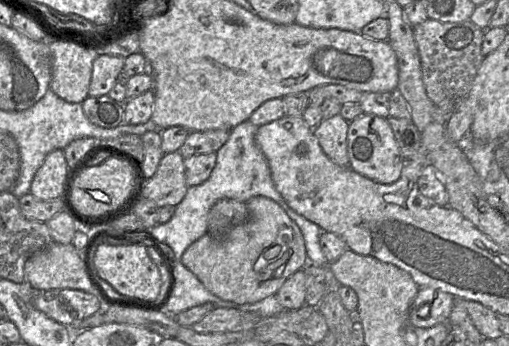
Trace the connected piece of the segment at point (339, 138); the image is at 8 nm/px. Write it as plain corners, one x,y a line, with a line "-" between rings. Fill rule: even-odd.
339,114
324,119
314,129
314,134
325,154
343,167
349,166
348,129
349,122

